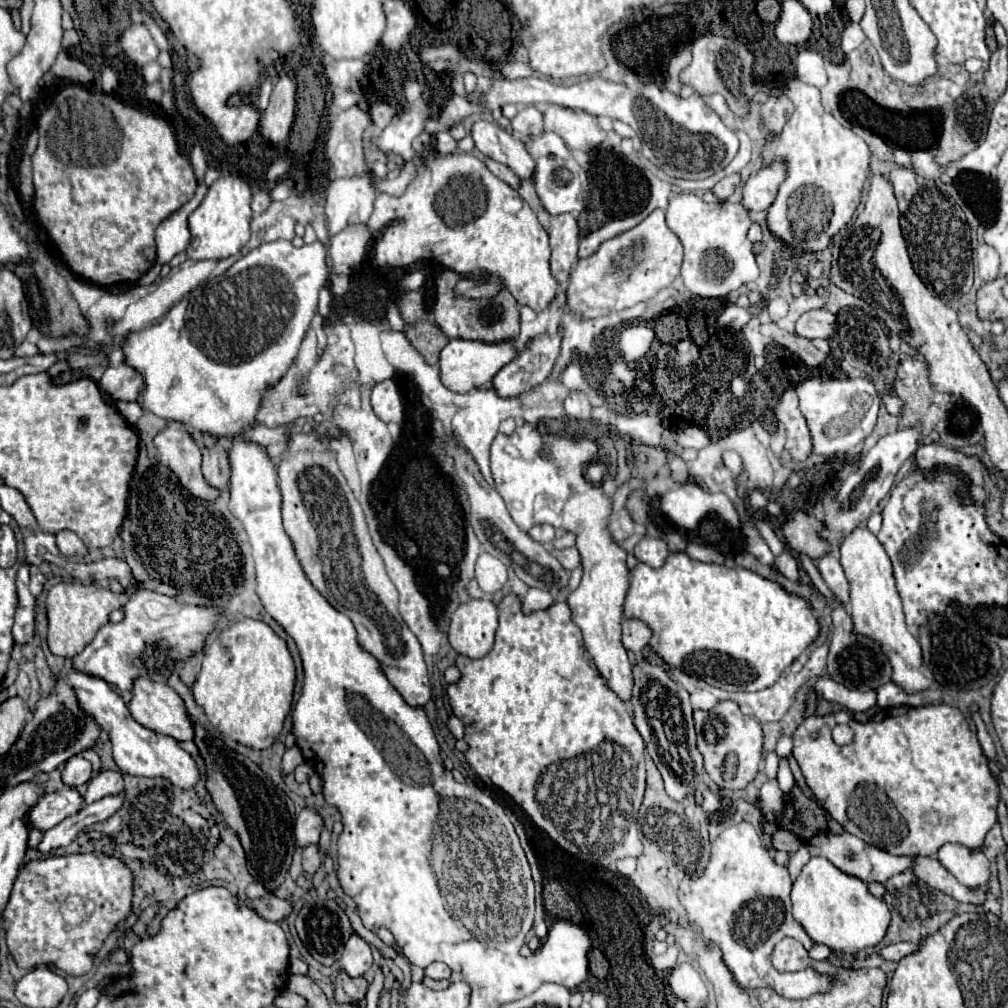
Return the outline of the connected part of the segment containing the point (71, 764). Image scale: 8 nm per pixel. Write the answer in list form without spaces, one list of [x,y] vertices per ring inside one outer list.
[[[81,755],[69,759],[61,771],[61,781],[69,787],[79,787],[91,779],[91,763]]]

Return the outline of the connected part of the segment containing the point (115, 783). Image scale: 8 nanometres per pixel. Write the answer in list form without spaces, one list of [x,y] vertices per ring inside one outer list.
[[[101,771],[87,783],[87,791],[83,795],[85,803],[95,803],[109,795],[119,795],[123,791],[123,777],[119,771]]]

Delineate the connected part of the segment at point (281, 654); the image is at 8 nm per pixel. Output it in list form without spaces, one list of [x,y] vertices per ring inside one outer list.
[[[243,619],[213,637],[191,691],[217,733],[251,749],[267,749],[291,711],[293,687],[295,665],[285,641],[263,621]]]

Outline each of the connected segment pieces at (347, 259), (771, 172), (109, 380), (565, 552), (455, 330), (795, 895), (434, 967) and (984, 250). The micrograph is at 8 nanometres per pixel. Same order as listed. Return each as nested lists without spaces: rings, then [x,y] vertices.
[[[363,223],[349,225],[343,231],[339,231],[337,235],[333,235],[331,247],[329,247],[329,253],[333,259],[333,271],[351,275],[355,263],[363,261],[371,237],[373,235],[371,235],[369,227]]]
[[[773,163],[773,167],[765,167],[757,175],[751,175],[743,187],[741,205],[747,211],[769,209],[777,195],[777,187],[781,185],[781,179],[785,179],[783,163]]]
[[[127,365],[107,367],[99,381],[99,387],[111,395],[113,401],[135,401],[143,387],[143,379],[135,369]]]
[[[567,547],[567,549],[551,549],[551,555],[567,569],[567,571],[573,571],[581,559],[579,559],[579,551],[577,547]]]
[[[443,271],[435,279],[437,287],[437,303],[433,309],[435,323],[443,329],[449,339],[471,339],[485,343],[501,343],[501,341],[517,341],[519,337],[519,307],[513,295],[501,287],[501,291],[493,297],[479,299],[463,299],[455,295],[455,285],[463,279],[463,275],[455,271]]]
[[[811,857],[791,891],[793,919],[807,931],[813,943],[827,945],[831,951],[855,955],[867,947],[875,947],[887,933],[891,911],[883,899],[869,893],[867,883],[847,875],[825,857]]]
[[[431,963],[425,969],[425,975],[433,977],[433,979],[449,979],[451,977],[451,969],[445,963]]]
[[[981,245],[977,249],[977,265],[983,281],[993,281],[999,275],[999,255],[993,247]]]

